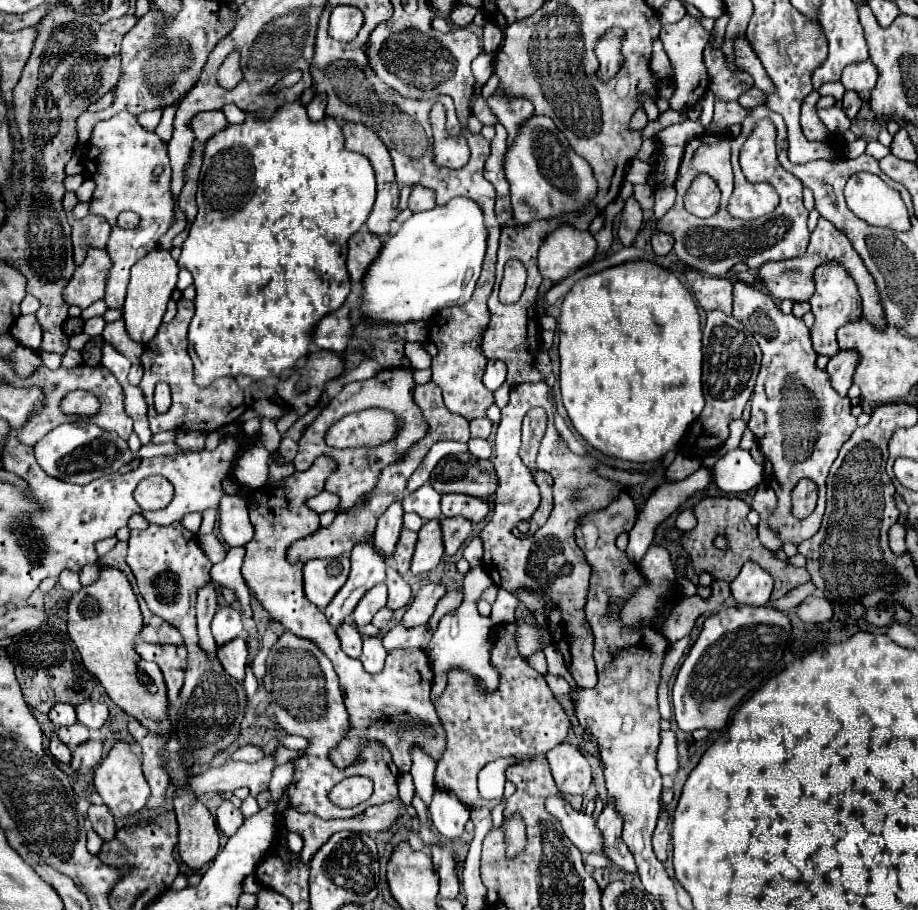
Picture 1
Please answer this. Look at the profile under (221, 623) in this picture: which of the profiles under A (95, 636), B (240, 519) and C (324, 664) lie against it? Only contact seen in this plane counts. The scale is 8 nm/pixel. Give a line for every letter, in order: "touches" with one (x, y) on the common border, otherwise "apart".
A: apart
B: apart
C: apart

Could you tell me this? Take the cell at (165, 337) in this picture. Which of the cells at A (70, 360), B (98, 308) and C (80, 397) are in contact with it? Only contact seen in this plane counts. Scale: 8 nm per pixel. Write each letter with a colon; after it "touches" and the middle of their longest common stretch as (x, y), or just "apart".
A: apart
B: apart
C: apart

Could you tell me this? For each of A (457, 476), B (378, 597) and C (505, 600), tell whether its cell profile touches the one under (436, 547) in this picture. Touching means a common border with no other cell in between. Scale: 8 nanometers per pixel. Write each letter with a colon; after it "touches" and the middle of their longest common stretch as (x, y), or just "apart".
A: apart
B: apart
C: apart

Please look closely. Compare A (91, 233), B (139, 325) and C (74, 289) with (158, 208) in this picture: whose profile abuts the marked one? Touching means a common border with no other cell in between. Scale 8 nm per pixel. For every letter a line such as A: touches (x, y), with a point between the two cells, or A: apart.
A: touches (108, 224)
B: touches (129, 274)
C: touches (107, 271)

